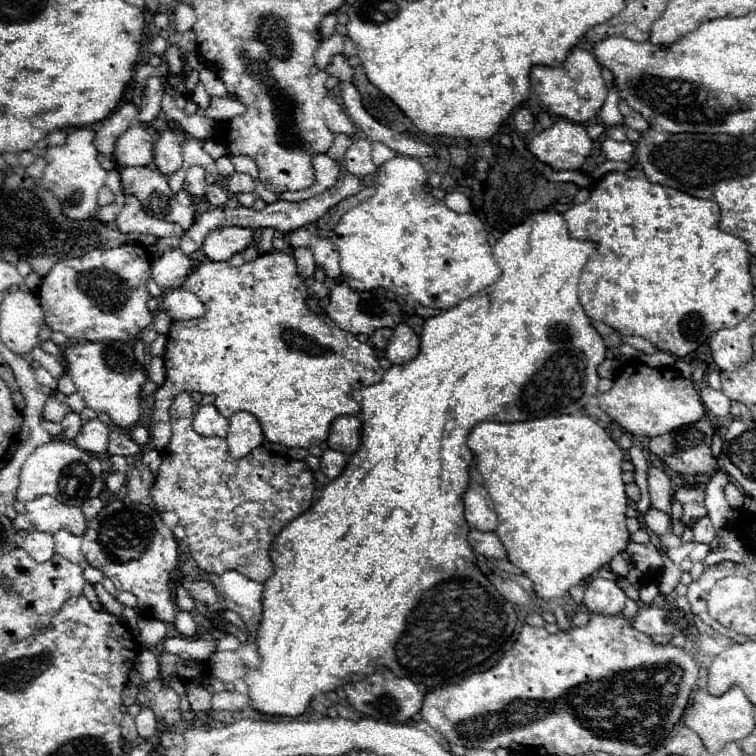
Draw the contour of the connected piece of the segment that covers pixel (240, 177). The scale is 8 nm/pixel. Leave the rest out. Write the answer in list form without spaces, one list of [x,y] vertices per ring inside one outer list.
[[[234,172],[234,174],[228,178],[226,188],[228,188],[232,194],[240,194],[240,192],[254,192],[254,180],[252,180],[248,174]]]

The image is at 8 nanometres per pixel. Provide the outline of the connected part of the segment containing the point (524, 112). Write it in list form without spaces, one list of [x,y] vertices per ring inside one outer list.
[[[520,107],[514,112],[513,123],[515,129],[519,132],[530,132],[535,127],[535,117],[532,112],[525,107]]]

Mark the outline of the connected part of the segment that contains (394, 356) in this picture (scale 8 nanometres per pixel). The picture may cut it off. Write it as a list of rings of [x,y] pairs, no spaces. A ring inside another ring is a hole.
[[[398,324],[394,328],[392,340],[386,346],[386,358],[392,364],[404,364],[412,360],[418,354],[418,350],[420,350],[420,336],[416,336],[410,326]]]

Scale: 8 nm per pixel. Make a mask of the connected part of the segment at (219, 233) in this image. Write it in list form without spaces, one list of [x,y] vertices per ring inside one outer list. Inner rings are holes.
[[[240,226],[218,228],[208,234],[202,250],[210,260],[230,260],[232,254],[244,250],[253,241],[253,230]]]

